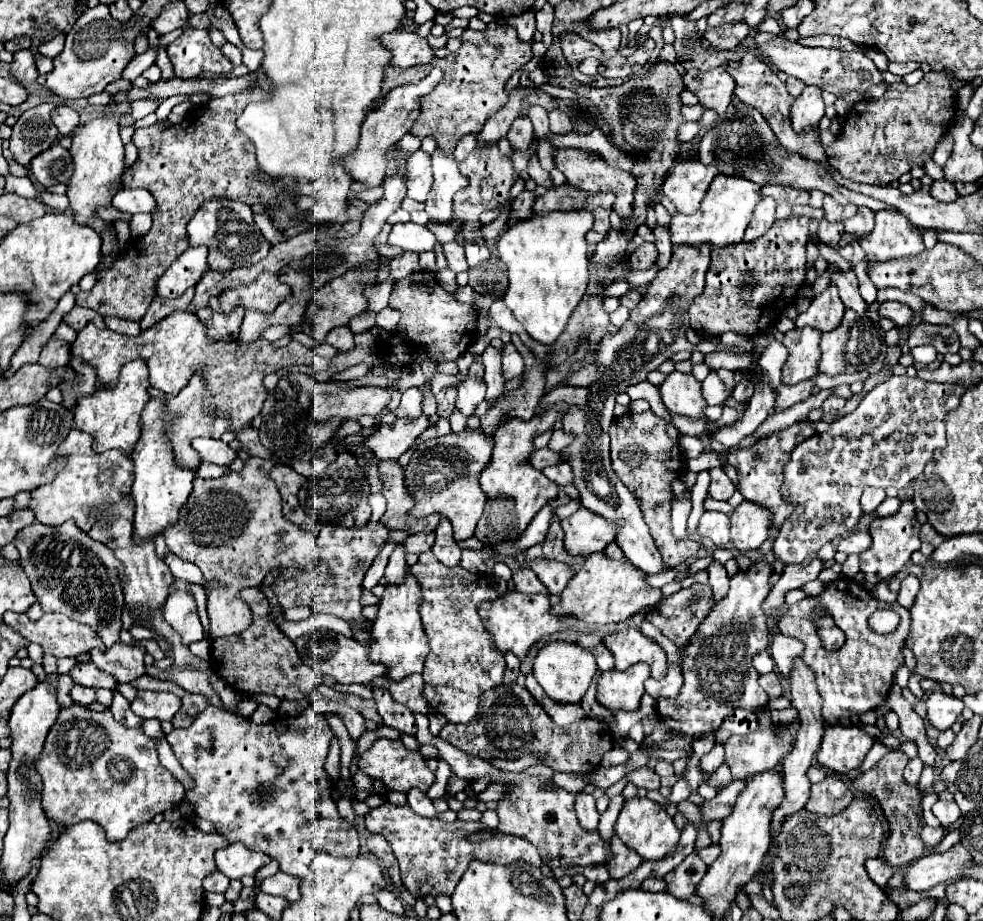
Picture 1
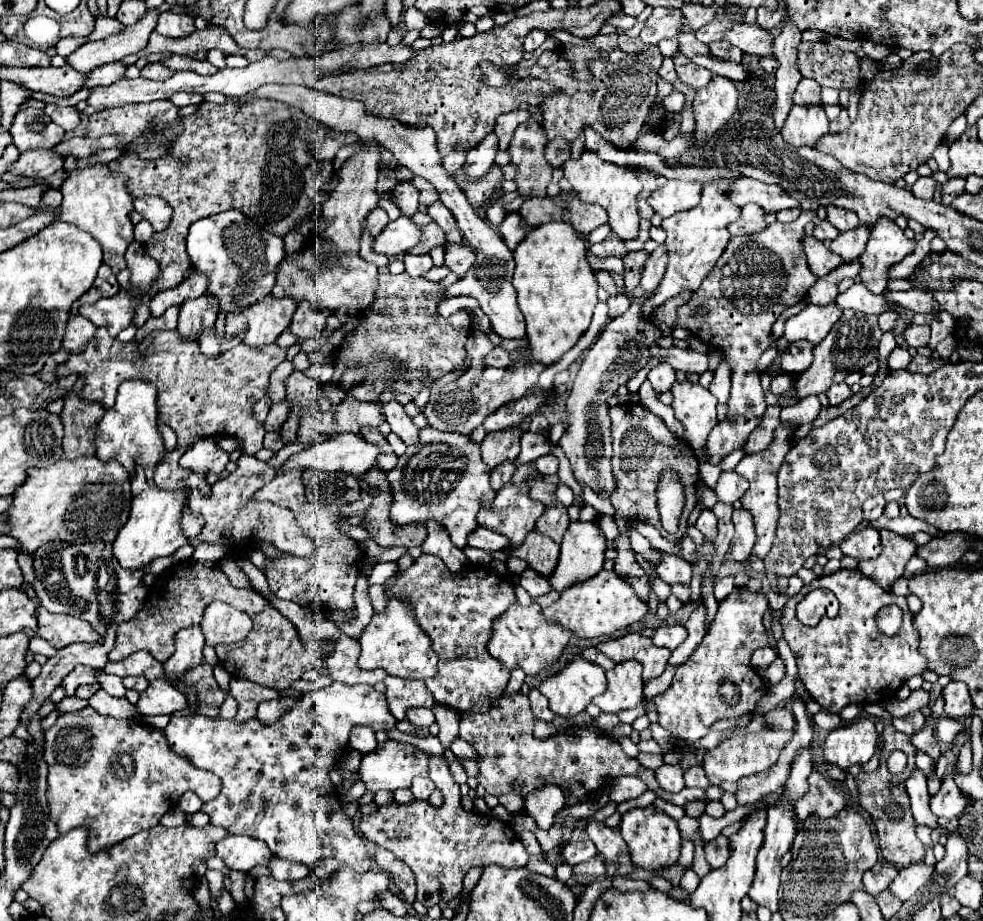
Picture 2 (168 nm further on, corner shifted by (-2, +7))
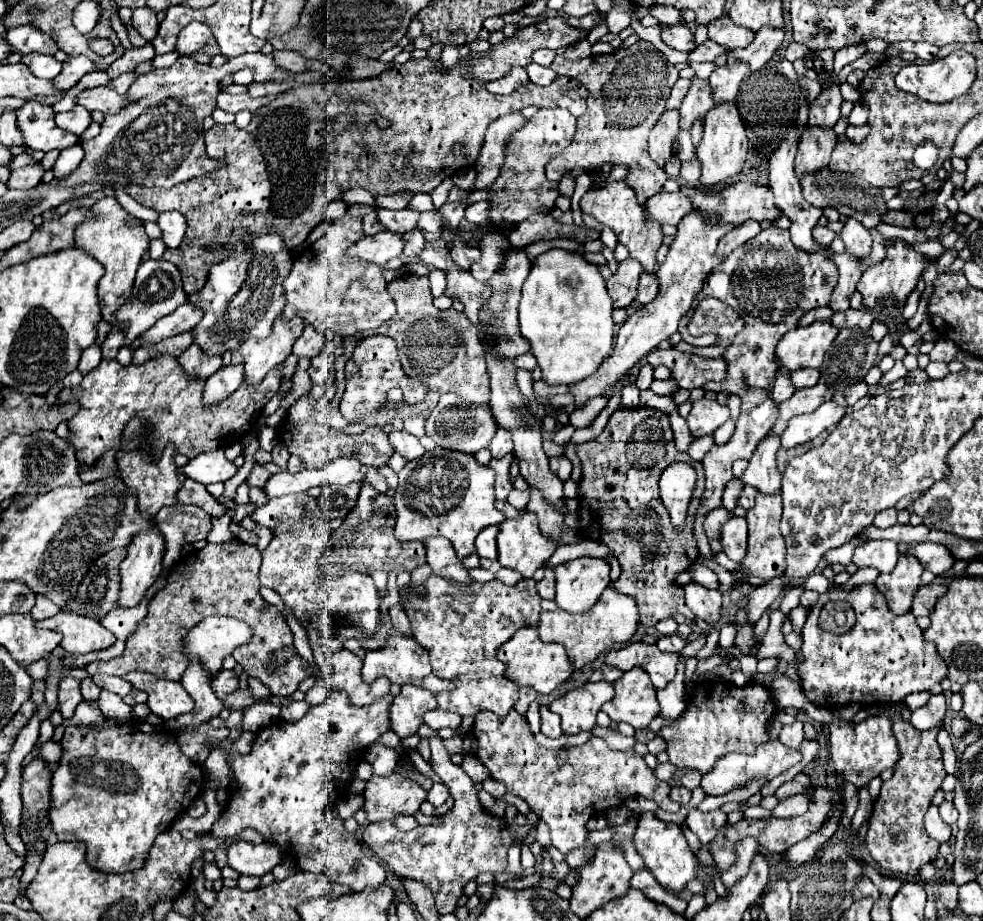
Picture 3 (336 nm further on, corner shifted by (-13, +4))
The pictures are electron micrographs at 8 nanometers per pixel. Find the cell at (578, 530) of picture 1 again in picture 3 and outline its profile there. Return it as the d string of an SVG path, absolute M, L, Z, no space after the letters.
M578 557L562 563L556 573L556 603L568 613L588 611L610 585L610 565L598 557Z

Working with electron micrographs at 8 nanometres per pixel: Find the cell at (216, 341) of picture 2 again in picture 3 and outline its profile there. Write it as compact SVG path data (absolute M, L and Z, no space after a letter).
M240 365L220 367L212 377L208 377L204 385L204 403L212 405L226 399L242 383L240 381L242 377L244 377L244 369L240 369Z

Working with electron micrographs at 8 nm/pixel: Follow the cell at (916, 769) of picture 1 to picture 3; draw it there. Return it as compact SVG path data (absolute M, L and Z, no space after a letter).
M930 805L928 807L928 811L924 815L924 825L926 825L928 835L932 839L936 839L938 843L946 843L950 839L950 827L940 819L936 805Z

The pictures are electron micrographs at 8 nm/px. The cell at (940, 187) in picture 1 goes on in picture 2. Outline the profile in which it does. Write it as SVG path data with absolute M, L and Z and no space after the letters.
M951 178L951 180L943 186L943 192L941 192L943 204L949 206L949 204L953 202L953 198L957 198L957 196L963 194L963 192L965 192L965 180L963 180L963 178Z

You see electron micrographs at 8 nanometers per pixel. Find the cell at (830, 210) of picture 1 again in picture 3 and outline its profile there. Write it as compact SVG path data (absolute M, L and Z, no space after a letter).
M848 219L840 231L840 237L846 245L846 251L852 255L868 255L870 247L872 247L872 237L870 231L858 223L856 219Z

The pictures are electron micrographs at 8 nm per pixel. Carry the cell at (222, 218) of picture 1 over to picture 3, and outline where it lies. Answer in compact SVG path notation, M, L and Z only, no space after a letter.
M278 235L256 237L254 241L250 241L250 245L244 251L236 251L236 253L228 255L226 259L212 263L208 269L208 281L204 283L204 287L198 293L188 297L188 299L192 299L192 303L196 303L204 309L204 319L194 327L194 341L206 353L222 355L224 351L234 351L246 337L270 335L274 319L282 313L282 309L286 305L282 281L288 277L292 263L294 263L292 255Z

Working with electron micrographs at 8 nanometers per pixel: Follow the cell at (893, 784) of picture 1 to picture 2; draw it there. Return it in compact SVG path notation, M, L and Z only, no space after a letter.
M909 742L909 750L907 750L907 758L909 758L909 764L905 768L903 774L899 776L893 776L889 770L887 770L887 762L885 762L885 754L881 756L879 760L879 768L871 774L865 774L861 772L855 782L859 786L859 806L871 816L873 820L873 826L875 826L875 834L879 838L879 848L881 848L881 854L883 858L893 864L893 866L911 866L911 864L917 864L923 860L925 856L925 848L921 844L921 840L915 836L915 820L913 820L913 814L911 814L911 806L909 806L909 796L907 796L907 790L903 786L905 778L911 776L911 772L915 770L915 746Z

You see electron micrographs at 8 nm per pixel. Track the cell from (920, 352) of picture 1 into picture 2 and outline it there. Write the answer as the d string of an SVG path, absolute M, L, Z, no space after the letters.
M937 312L933 316L931 322L931 340L929 340L929 348L933 350L941 340L945 340L949 334L953 334L955 330L955 320L949 312Z

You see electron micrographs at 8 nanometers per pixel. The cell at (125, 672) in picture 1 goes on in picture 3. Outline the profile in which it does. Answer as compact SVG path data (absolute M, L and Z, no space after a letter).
M142 671L126 673L124 679L148 693L146 705L154 715L162 719L176 719L180 715L190 713L194 707L192 697L184 691L180 681L158 679L158 677L152 677L152 673L142 673Z

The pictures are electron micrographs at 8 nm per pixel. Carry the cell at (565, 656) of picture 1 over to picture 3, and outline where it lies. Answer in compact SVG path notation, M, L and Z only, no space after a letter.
M588 681L574 691L554 699L550 709L562 717L562 731L566 735L590 731L596 725L596 713L606 701L614 697L614 685L606 681Z

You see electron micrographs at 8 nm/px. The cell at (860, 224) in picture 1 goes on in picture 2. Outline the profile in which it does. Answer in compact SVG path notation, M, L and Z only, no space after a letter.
M859 226L857 230L849 230L849 234L839 234L829 248L843 258L843 264L847 264L863 254L869 236L871 236L869 226Z

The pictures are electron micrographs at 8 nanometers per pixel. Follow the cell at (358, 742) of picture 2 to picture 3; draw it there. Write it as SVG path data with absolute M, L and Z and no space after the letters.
M372 743L366 751L366 761L372 763L374 767L374 775L388 775L396 763L398 763L398 753L392 747L380 745L380 743Z

